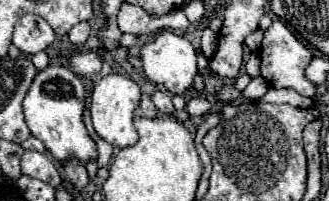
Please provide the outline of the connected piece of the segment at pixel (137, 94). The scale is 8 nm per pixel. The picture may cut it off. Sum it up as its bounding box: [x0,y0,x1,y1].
[91,73,141,147]

